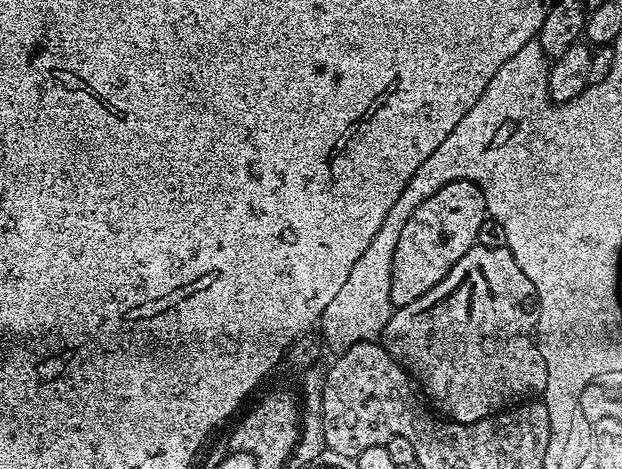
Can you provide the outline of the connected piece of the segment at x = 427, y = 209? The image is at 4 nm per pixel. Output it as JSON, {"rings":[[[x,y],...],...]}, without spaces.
{"rings":[[[448,179],[433,194],[433,198],[425,198],[417,210],[409,217],[409,222],[401,226],[401,234],[397,238],[397,250],[393,250],[393,274],[389,282],[389,298],[395,308],[405,306],[425,290],[433,290],[468,250],[474,248],[477,230],[481,230],[481,222],[488,219],[487,203],[481,190],[468,180]]]}

